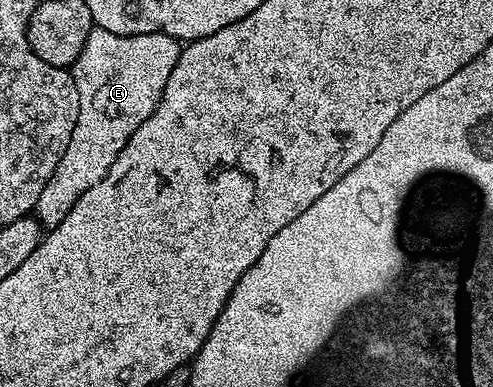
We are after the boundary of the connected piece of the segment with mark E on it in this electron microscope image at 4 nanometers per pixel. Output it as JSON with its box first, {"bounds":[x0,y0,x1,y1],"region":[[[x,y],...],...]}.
{"bounds":[33,26,182,229],"region":[[[97,26],[90,31],[80,58],[72,66],[76,90],[80,93],[76,130],[72,130],[68,150],[64,150],[64,158],[52,170],[52,178],[48,178],[48,186],[44,186],[33,211],[43,229],[60,226],[68,218],[68,210],[80,202],[84,190],[92,190],[112,170],[112,162],[116,162],[128,138],[156,110],[182,49],[179,41],[163,32],[117,36]]]}

